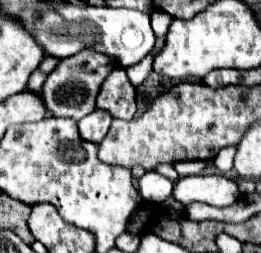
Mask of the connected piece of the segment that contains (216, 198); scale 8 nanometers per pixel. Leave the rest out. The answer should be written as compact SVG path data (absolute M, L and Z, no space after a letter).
M210 173L210 175L180 177L178 183L174 185L172 197L182 205L190 205L198 201L214 207L228 207L234 201L238 201L240 191L232 179Z

